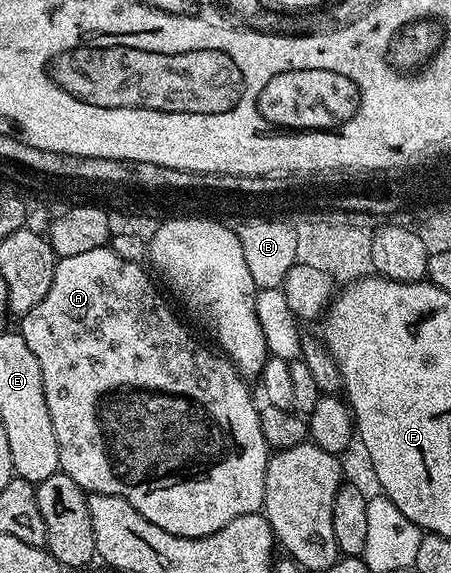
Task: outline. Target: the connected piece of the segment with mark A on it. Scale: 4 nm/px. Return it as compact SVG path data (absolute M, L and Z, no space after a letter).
M110 245L102 246L101 248L92 248L90 252L81 252L77 256L65 256L64 258L58 259L55 264L55 271L53 272L53 288L49 288L45 300L41 300L41 304L37 304L37 308L32 308L28 314L22 315L20 322L23 323L17 326L17 330L18 333L22 334L25 344L29 344L29 349L33 352L33 356L37 356L37 364L41 364L41 380L45 388L45 404L49 404L49 416L53 419L53 432L57 432L60 471L69 476L73 476L73 480L77 480L79 487L85 491L93 494L121 496L126 502L133 504L133 508L137 508L137 512L141 512L141 516L145 516L145 520L157 524L157 528L165 528L165 532L173 532L177 536L185 536L186 538L209 536L213 532L225 528L225 524L237 520L237 516L258 514L263 509L265 472L267 471L269 447L261 432L259 406L257 402L251 399L251 390L247 387L250 386L248 379L239 373L238 368L231 362L231 359L228 358L226 354L220 352L218 349L212 348L210 345L208 345L209 347L202 346L202 344L187 331L186 324L171 311L170 304L159 295L159 290L155 287L154 280L142 270L143 268L144 267L138 262L130 262L129 260L123 260L121 256L117 256L117 252L113 252Z

